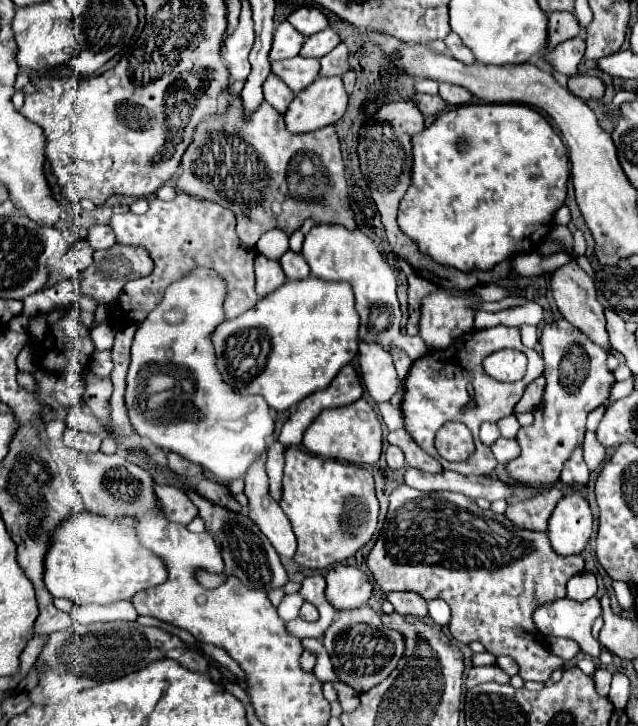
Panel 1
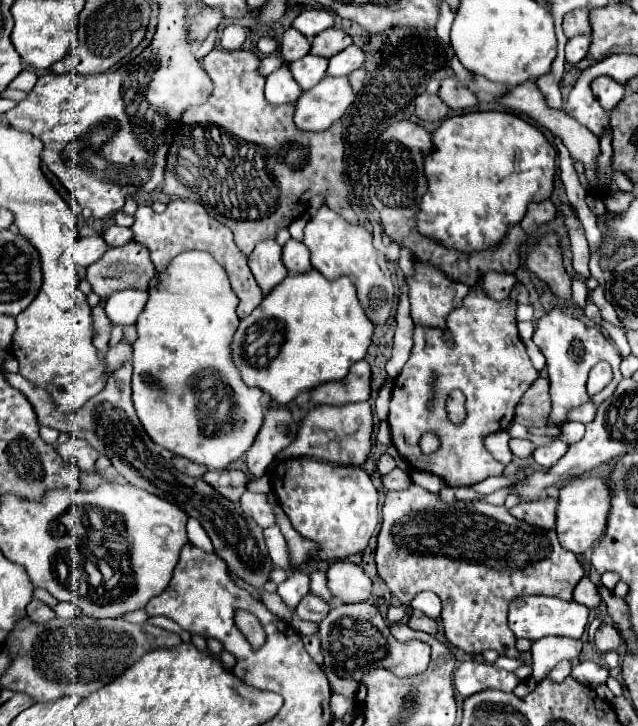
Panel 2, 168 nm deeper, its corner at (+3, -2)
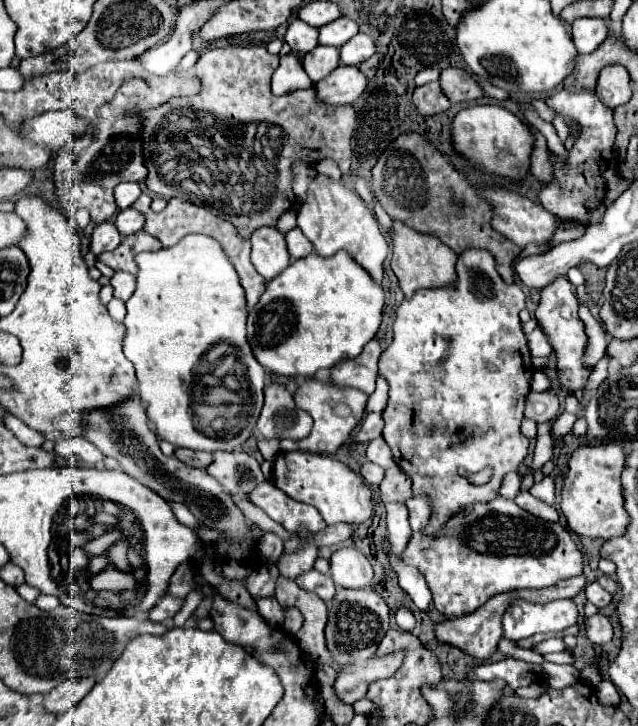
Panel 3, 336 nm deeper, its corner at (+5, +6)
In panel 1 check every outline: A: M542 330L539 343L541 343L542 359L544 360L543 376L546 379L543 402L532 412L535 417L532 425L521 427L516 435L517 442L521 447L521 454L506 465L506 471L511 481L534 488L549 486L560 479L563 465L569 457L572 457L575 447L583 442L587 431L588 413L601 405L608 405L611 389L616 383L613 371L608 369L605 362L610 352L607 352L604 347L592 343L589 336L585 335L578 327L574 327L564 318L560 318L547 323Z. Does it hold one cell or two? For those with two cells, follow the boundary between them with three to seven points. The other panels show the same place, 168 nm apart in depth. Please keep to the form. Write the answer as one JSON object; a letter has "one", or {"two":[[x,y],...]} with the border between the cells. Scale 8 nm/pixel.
{"A":"one"}

